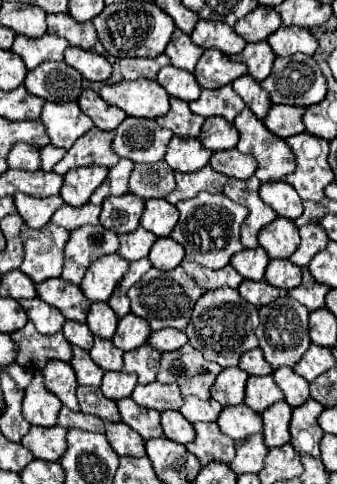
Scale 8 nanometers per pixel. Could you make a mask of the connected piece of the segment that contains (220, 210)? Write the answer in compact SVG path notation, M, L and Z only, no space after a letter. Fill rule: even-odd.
M200 192L192 200L178 202L176 208L180 212L180 220L174 226L170 238L184 246L188 262L196 262L200 266L220 270L230 262L230 258L238 250L244 250L244 246L240 242L240 224L248 216L248 210L244 206L232 202L224 194Z

